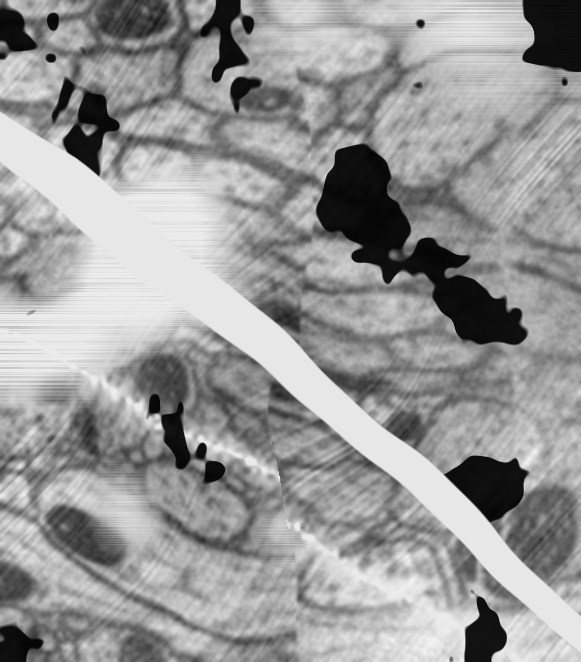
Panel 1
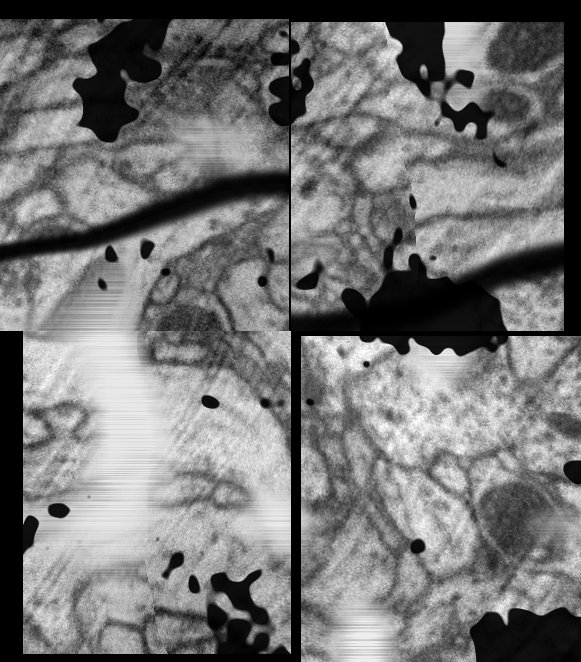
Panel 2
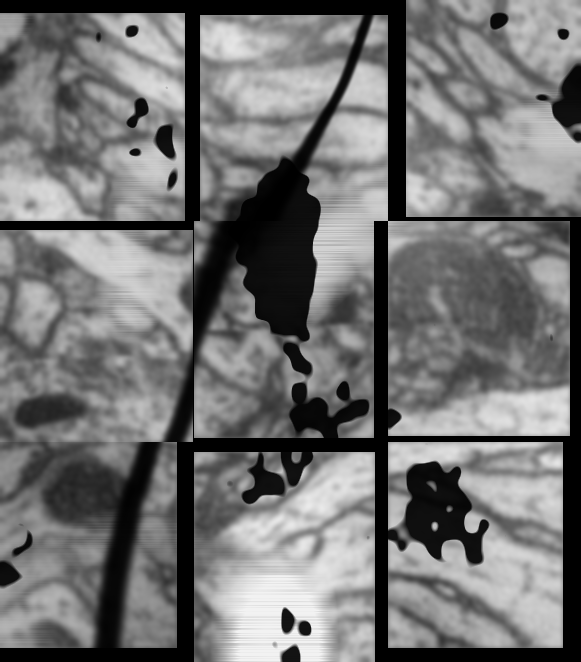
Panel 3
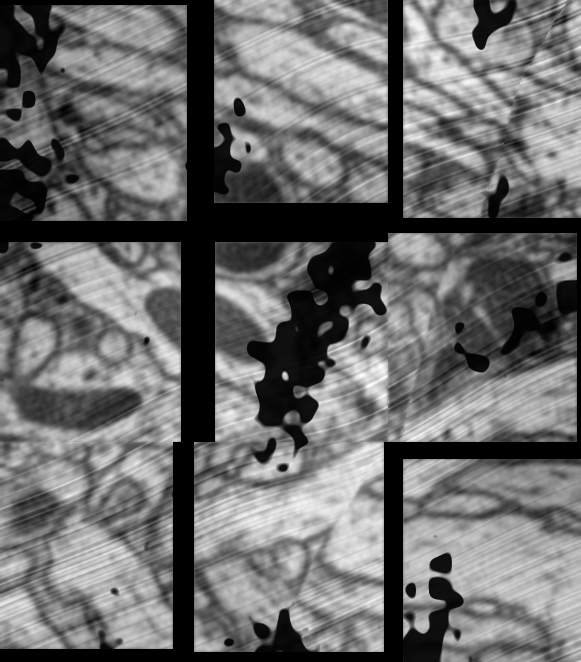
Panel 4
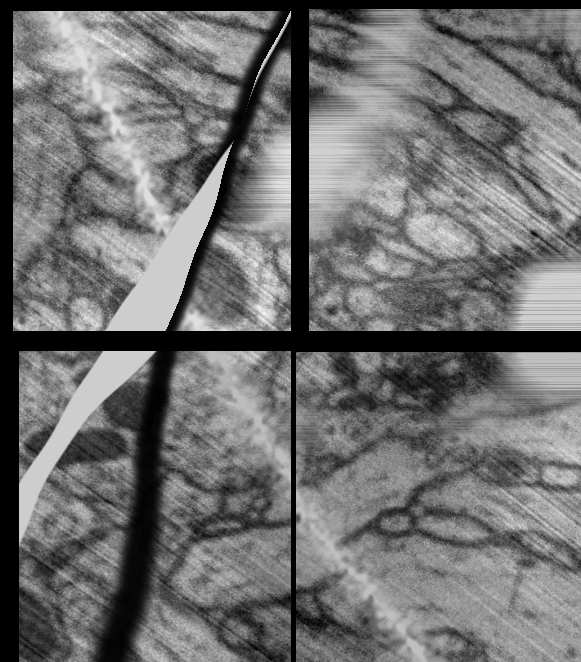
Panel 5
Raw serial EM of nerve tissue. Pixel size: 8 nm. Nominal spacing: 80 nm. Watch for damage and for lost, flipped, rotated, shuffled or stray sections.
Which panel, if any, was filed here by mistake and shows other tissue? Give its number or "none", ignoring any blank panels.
1

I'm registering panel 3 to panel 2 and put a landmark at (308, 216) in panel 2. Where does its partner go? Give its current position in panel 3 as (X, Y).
(542, 182)

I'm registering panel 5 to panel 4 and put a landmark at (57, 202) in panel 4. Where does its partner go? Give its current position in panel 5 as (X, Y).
(77, 202)

